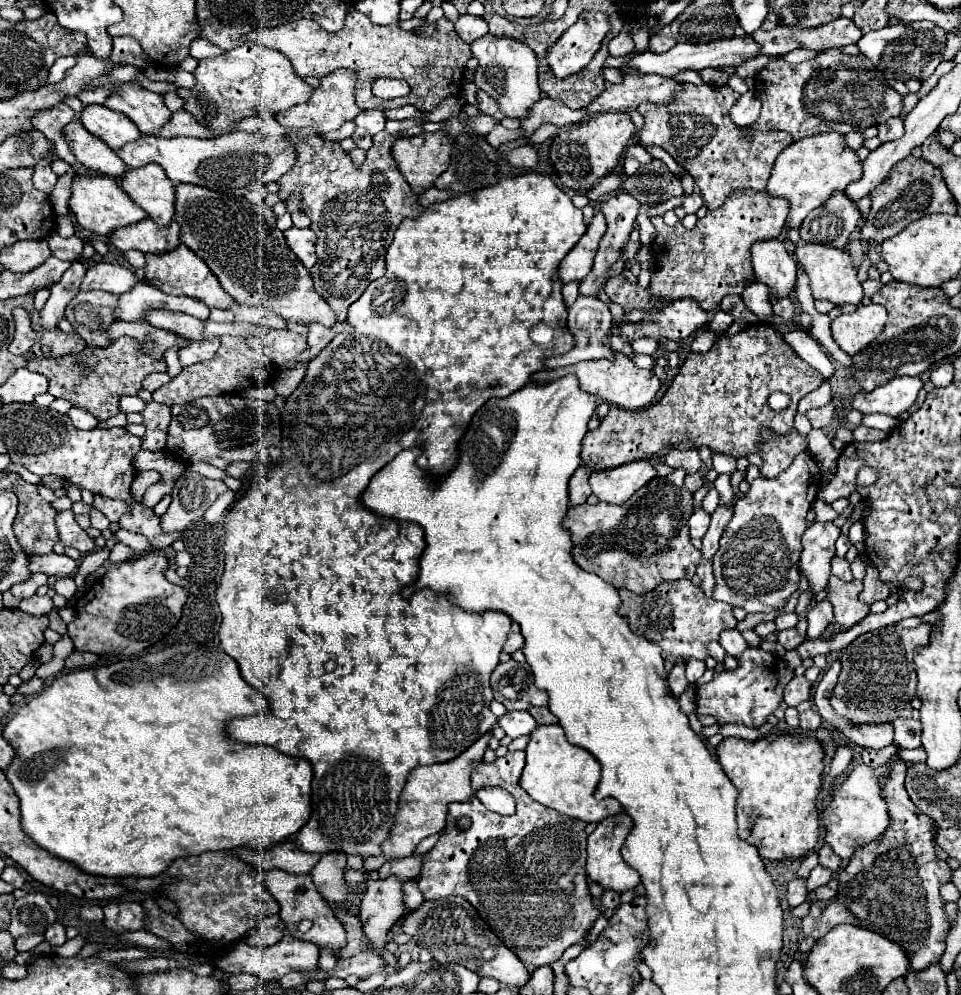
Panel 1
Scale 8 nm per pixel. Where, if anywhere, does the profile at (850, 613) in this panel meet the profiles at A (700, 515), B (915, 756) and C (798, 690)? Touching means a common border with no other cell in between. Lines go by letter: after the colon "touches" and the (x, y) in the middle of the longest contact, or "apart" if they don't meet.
A: apart
B: apart
C: apart

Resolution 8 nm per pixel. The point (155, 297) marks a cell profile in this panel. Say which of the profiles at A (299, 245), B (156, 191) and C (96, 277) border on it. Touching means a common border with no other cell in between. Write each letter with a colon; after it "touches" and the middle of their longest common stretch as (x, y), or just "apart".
A: apart
B: apart
C: touches (128, 290)

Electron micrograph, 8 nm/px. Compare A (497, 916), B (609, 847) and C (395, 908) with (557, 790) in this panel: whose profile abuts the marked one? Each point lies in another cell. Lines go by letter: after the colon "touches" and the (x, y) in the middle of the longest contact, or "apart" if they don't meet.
A: touches (541, 803)
B: touches (609, 816)
C: apart

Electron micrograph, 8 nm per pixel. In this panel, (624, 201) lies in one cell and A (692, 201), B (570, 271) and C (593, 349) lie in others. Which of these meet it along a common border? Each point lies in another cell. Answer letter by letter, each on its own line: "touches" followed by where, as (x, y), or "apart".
A: apart
B: touches (598, 244)
C: touches (588, 296)

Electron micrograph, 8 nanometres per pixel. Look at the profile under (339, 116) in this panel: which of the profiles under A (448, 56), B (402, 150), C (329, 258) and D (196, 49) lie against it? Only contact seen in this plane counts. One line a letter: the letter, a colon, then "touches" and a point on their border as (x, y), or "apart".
A: touches (355, 83)
B: apart
C: touches (304, 127)
D: apart

